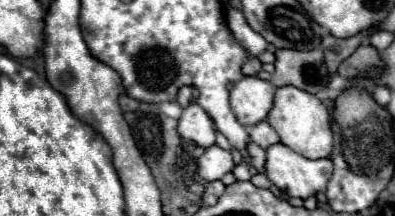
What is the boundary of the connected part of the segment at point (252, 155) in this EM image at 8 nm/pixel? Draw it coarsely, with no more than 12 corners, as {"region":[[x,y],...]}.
{"region":[[248,143],[244,157],[264,173],[266,153],[256,143]]}

